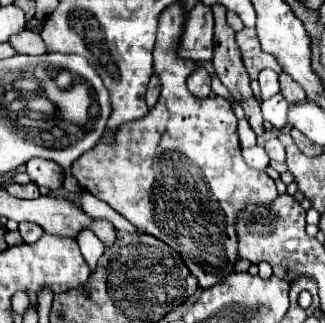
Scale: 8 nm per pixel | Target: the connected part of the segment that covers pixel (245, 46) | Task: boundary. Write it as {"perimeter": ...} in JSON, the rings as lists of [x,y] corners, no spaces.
{"perimeter":[[[243,29],[237,33],[237,45],[241,49],[241,59],[243,59],[243,65],[249,73],[251,79],[257,79],[259,71],[261,69],[273,69],[277,73],[281,73],[281,67],[279,63],[273,59],[273,55],[267,55],[263,53],[263,49],[259,47],[259,39],[255,35],[253,29]]]}

